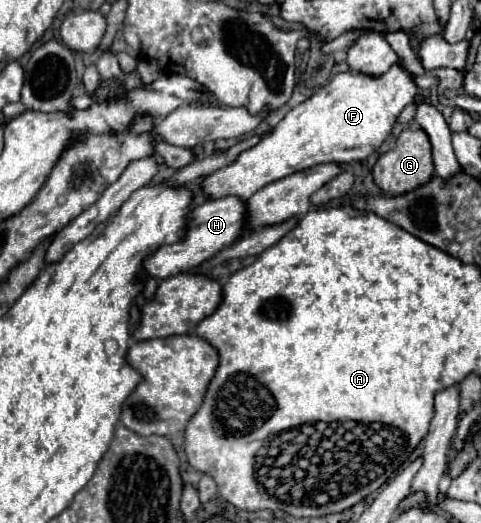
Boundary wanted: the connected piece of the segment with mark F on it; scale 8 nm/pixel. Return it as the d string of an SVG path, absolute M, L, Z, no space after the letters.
M402 63L392 65L386 73L378 75L378 77L364 75L364 73L350 73L350 71L338 73L332 77L332 81L328 85L320 87L310 99L306 99L304 103L294 107L268 135L262 137L262 141L256 147L240 153L234 165L206 177L204 179L204 193L212 199L236 195L246 201L264 185L274 183L282 177L288 177L296 171L304 171L304 169L310 169L320 163L350 165L354 161L362 161L386 141L386 137L392 133L392 129L396 125L398 115L402 113L402 109L406 105L414 103L416 95L418 95L418 87L416 87L414 75Z

